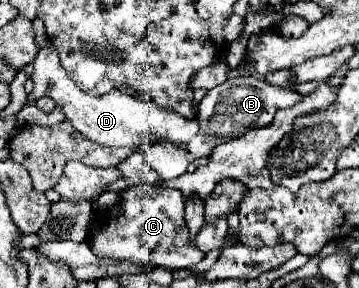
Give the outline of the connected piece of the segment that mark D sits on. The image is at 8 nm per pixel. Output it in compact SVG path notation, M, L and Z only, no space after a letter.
M51 44L43 46L35 58L35 70L31 74L31 80L35 82L33 92L27 96L26 105L33 105L41 96L49 96L59 104L65 112L65 116L71 120L73 128L89 138L91 142L97 142L101 146L131 146L131 148L149 148L153 142L173 142L173 144L185 144L199 132L199 122L195 118L187 120L175 110L161 108L151 100L133 98L131 94L123 94L119 90L111 90L105 96L91 96L77 88L77 84L67 76L63 66L59 64L59 52L53 50Z

